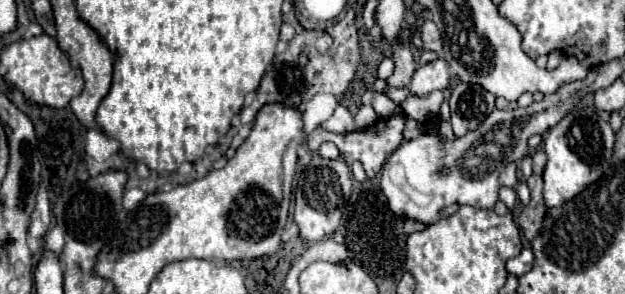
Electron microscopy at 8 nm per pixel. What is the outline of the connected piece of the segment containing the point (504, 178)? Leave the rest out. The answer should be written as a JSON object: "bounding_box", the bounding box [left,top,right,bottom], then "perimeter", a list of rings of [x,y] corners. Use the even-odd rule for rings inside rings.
{"bounding_box":[500,164,518,186],"perimeter":[[[508,164],[506,170],[502,170],[500,174],[500,184],[502,186],[516,186],[518,178],[516,178],[516,164]]]}

